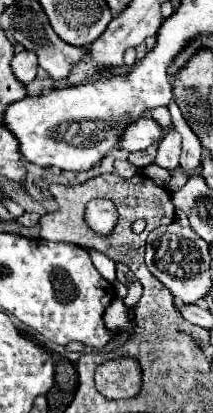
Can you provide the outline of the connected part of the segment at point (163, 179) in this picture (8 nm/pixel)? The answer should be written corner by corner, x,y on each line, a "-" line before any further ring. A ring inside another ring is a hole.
157,164
145,166
145,168
143,168
143,174
145,174
155,186
159,186
159,188
167,188
169,178
171,178
171,172
165,170
165,168
161,168
161,166
157,166

